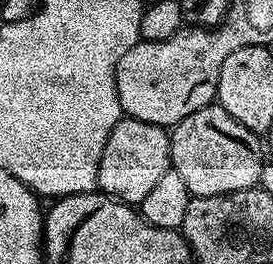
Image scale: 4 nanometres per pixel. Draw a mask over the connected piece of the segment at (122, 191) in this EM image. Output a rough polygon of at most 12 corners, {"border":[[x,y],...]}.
{"border":[[122,117],[99,157],[100,194],[140,205],[171,170],[169,131]]}

